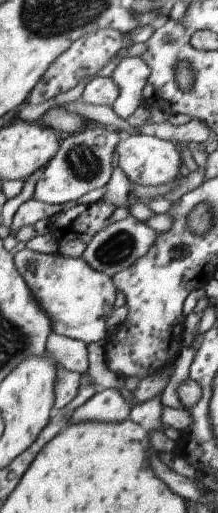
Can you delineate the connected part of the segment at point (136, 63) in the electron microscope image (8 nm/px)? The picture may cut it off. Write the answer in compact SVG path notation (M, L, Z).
M140 56L124 57L116 64L110 78L118 84L118 98L112 102L111 108L118 118L126 120L143 104L141 94L148 74L150 68L140 60Z

